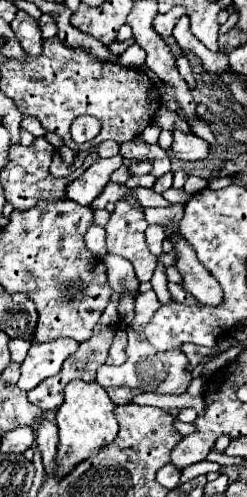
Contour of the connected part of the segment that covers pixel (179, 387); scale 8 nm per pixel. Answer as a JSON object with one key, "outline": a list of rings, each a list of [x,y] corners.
{"outline":[[[153,290],[139,294],[135,298],[135,318],[131,320],[127,334],[129,334],[129,344],[127,344],[127,362],[121,366],[107,366],[103,364],[97,370],[95,382],[99,386],[129,386],[129,388],[141,388],[143,392],[155,392],[155,394],[183,394],[187,390],[187,382],[191,382],[191,374],[185,370],[187,368],[187,356],[181,350],[151,350],[151,344],[143,338],[143,326],[153,318],[155,310],[159,308],[159,298]]]}

